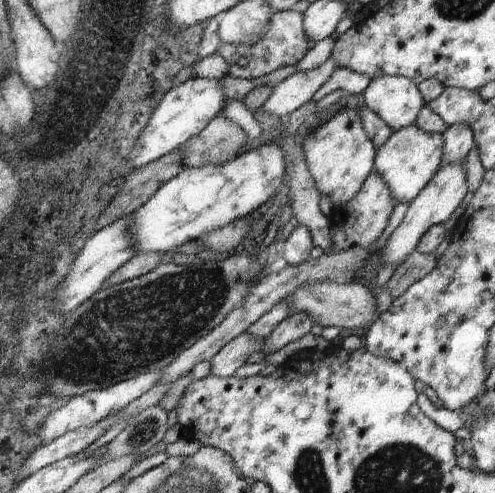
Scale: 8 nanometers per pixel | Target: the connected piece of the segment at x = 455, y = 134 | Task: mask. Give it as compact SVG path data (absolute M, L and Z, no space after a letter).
M452 124L447 126L441 136L443 138L441 160L448 164L464 162L468 150L473 146L470 128L464 124Z

